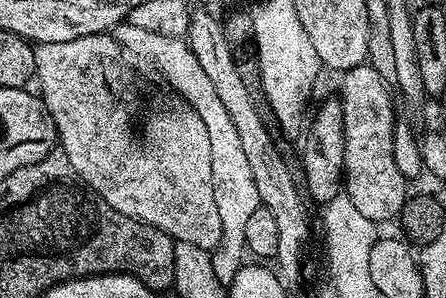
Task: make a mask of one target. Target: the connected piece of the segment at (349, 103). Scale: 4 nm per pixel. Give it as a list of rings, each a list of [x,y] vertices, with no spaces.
[[[369,63],[346,70],[342,77],[343,93],[341,93],[341,100],[345,127],[345,159],[343,160],[345,191],[349,195],[349,199],[353,199],[357,211],[361,211],[361,215],[365,215],[365,219],[376,223],[394,222],[409,196],[409,190],[407,190],[409,181],[403,177],[401,171],[397,169],[397,164],[394,163],[393,141],[397,110],[395,110],[395,101],[391,98],[392,86]]]

